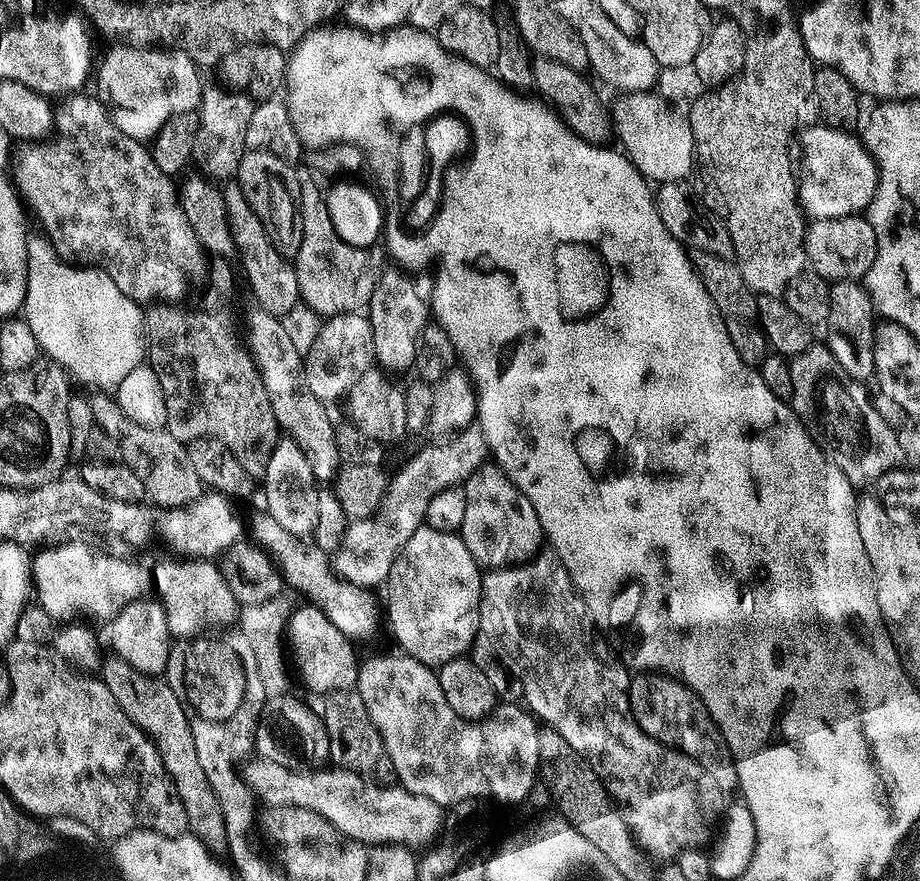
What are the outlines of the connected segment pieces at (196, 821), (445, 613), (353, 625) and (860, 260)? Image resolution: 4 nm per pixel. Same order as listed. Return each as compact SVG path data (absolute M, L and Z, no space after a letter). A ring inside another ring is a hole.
M119 658L105 659L102 679L110 694L114 694L118 706L122 706L122 710L130 718L130 722L138 725L154 742L166 766L166 774L170 774L174 790L178 798L182 798L182 806L188 819L188 832L197 836L213 852L223 853L228 843L226 822L222 818L218 798L198 762L198 750L194 747L194 734L190 730L184 701L168 685L167 679L142 674Z
M427 526L414 530L414 535L410 537L410 542L402 546L398 558L394 562L392 572L388 575L386 589L388 588L388 624L392 627L392 636L400 643L399 651L405 656L412 656L418 662L422 662L426 667L438 670L446 662L461 659L471 649L477 632L480 631L480 582L482 579L481 565L477 564L476 559L466 550L466 542L461 536L454 532L443 532L434 530Z
M260 510L250 516L250 536L265 552L271 556L285 585L289 589L297 588L298 591L308 594L315 607L320 608L342 630L349 640L359 642L368 640L376 632L376 600L367 587L360 587L343 580L334 574L329 553L319 546L305 542L301 537L290 534L290 530L274 522L274 518L266 510Z
M863 215L843 216L812 220L804 230L804 249L811 271L829 282L841 280L859 281L874 266L878 254L878 238L874 238L874 226Z

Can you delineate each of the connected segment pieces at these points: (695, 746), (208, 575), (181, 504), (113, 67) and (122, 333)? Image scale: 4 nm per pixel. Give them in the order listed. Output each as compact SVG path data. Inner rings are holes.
M640 672L628 681L628 697L630 710L650 738L660 740L666 746L677 748L682 754L694 758L714 782L725 790L735 789L736 763L730 754L730 746L726 746L726 738L718 730L714 718L710 718L710 710L704 703L680 680L673 680L658 672Z
M171 558L164 560L150 575L154 592L168 610L168 625L174 638L191 638L209 630L228 626L238 616L238 605L232 587L224 580L224 574L212 560Z
M93 395L89 404L90 410L94 410L96 427L110 434L114 442L118 442L122 450L122 463L134 470L134 475L142 481L145 497L149 501L152 499L157 504L157 509L187 508L205 495L204 483L200 481L198 474L194 474L187 447L179 435L169 432L164 426L143 424L134 422L134 418L126 418L122 406L118 406L118 402L111 395Z
M112 46L108 57L101 64L99 61L98 76L99 72L99 95L112 113L114 126L135 140L151 141L175 116L187 116L199 109L201 69L185 52Z
M32 234L28 238L28 285L26 286L26 298L22 309L23 319L27 320L30 330L34 330L34 334L40 343L40 351L45 357L51 358L63 364L74 376L75 374L86 384L93 384L96 390L114 390L122 382L122 378L126 378L126 374L130 374L130 370L134 370L146 360L146 316L142 311L141 305L131 300L126 294L122 294L122 290L118 290L118 286L113 282L106 273L100 271L99 268L91 266L77 266L75 263L66 262L63 256L59 256L56 247L49 242L48 237L43 234Z

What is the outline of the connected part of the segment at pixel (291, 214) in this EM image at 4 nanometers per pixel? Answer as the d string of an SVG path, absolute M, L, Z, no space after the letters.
M248 150L238 166L234 183L242 190L242 194L246 194L246 202L250 202L254 214L258 214L262 221L262 226L266 226L266 234L270 234L274 250L278 250L278 254L283 256L295 258L302 247L300 178L297 169L289 161L266 150Z

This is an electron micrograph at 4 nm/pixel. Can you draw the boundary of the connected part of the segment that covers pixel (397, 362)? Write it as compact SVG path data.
M392 266L380 275L378 286L370 298L366 309L374 334L374 350L379 367L409 368L416 363L416 351L420 345L420 335L424 325L429 323L430 308L426 296L416 289L416 284L399 267Z

